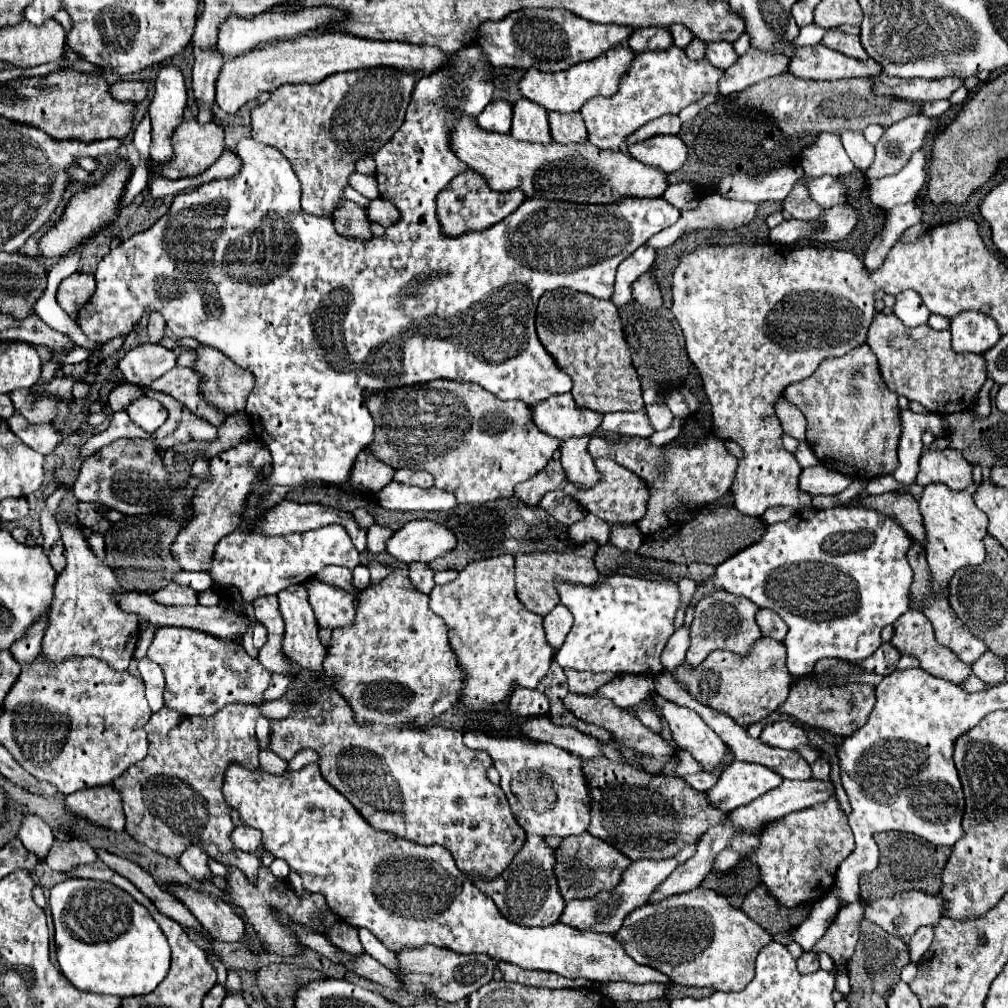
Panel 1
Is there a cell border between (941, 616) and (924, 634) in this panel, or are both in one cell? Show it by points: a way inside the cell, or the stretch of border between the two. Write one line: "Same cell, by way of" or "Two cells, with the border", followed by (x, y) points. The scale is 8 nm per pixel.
Two cells, with the border (921, 611), (932, 623), (938, 642), (949, 648), (952, 652), (955, 652), (955, 655), (960, 660), (971, 665)

